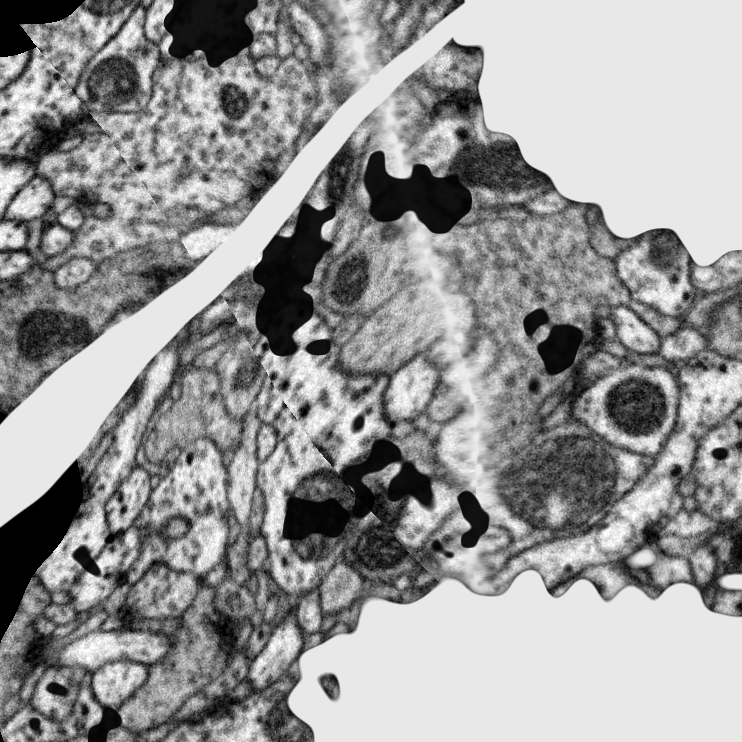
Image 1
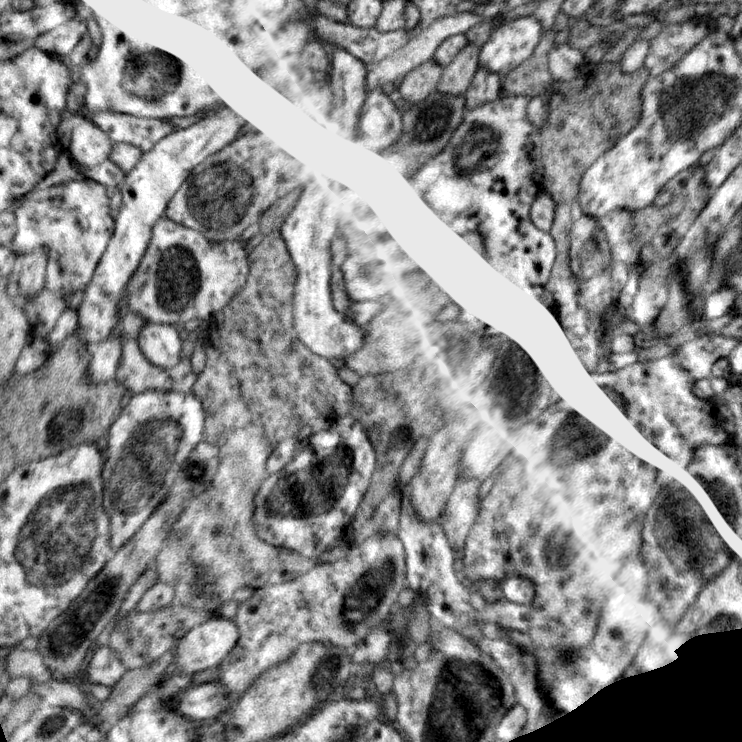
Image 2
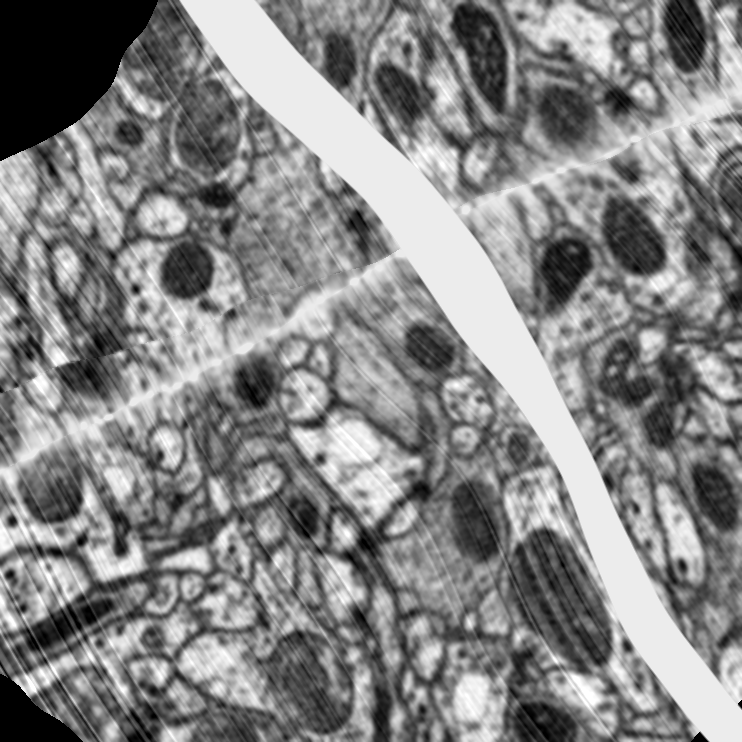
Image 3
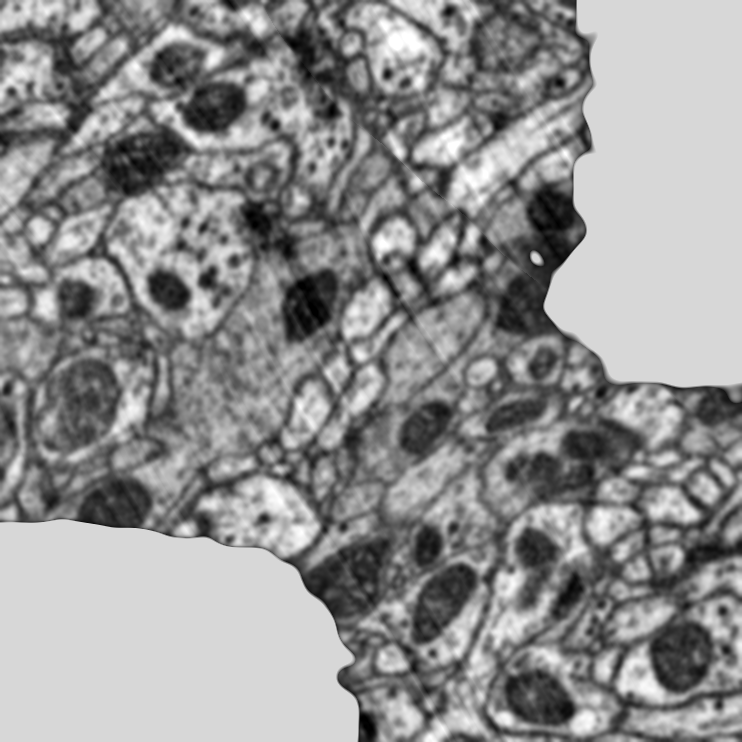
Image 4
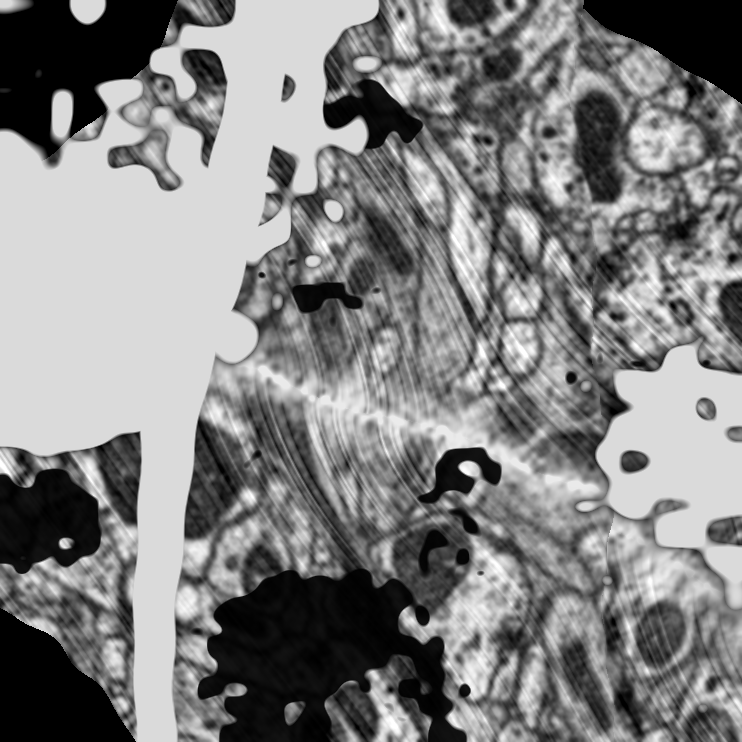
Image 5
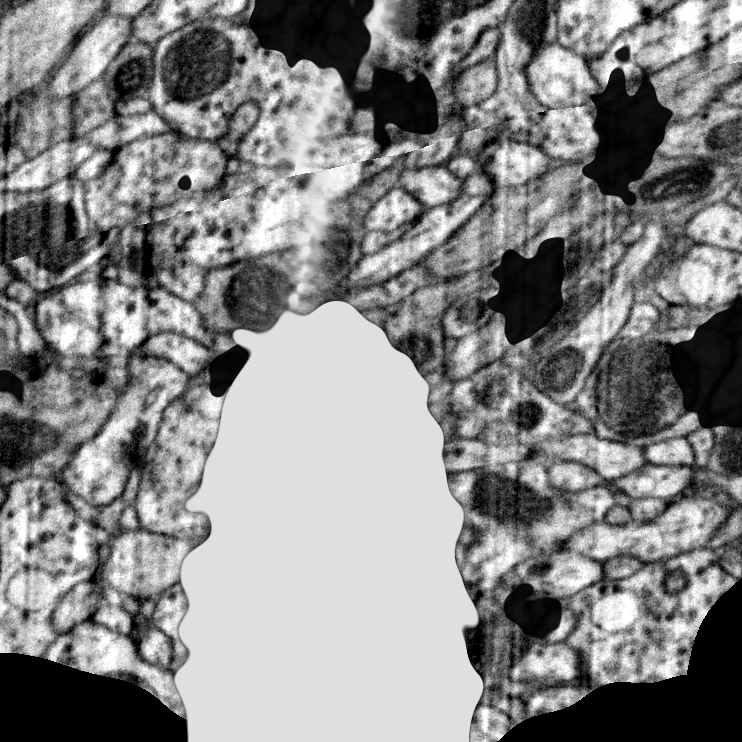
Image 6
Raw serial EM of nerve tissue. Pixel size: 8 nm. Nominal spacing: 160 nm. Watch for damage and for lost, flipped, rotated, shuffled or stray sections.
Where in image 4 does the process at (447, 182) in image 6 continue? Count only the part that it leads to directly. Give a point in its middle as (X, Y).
(394, 244)

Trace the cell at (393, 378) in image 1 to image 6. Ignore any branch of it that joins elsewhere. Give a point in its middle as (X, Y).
(399, 208)

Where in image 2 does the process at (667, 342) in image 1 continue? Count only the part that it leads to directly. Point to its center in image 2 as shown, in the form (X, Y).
(106, 360)

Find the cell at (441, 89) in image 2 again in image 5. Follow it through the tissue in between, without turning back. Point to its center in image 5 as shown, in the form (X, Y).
(514, 165)

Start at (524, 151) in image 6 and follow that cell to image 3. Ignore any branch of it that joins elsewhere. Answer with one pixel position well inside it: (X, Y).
(426, 652)

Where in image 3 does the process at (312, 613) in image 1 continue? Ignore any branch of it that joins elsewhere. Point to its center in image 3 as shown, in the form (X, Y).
(347, 537)

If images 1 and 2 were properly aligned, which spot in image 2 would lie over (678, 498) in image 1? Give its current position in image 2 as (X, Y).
(129, 188)

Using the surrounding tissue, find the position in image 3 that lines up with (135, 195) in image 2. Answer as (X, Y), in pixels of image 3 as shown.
(114, 342)

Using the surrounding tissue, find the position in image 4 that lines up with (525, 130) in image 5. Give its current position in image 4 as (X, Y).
(463, 59)

